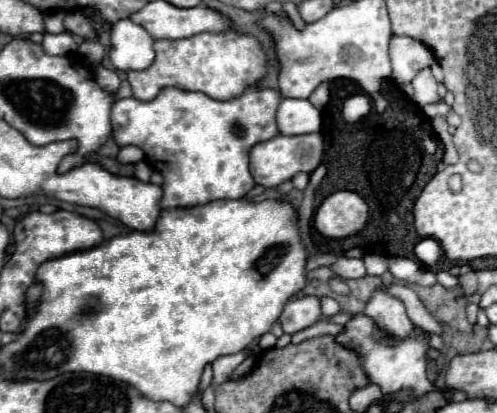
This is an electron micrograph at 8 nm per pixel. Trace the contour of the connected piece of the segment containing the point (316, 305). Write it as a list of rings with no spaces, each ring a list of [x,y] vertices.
[[[300,297],[290,299],[280,315],[280,325],[284,333],[296,333],[300,329],[310,327],[322,317],[320,313],[320,299],[318,297]]]

